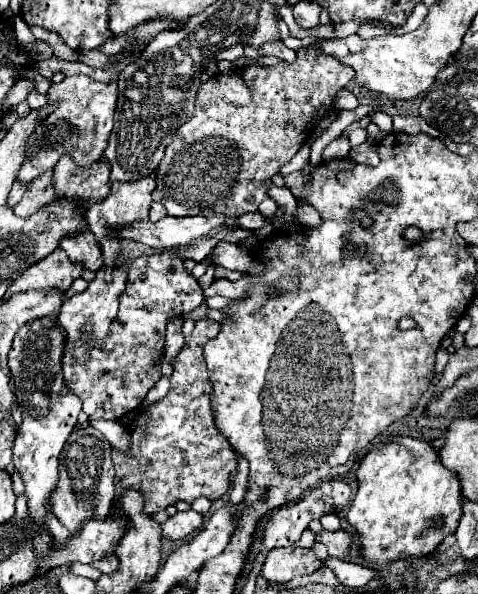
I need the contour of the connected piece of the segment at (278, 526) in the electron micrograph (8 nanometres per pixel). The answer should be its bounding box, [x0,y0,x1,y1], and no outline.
[262,480,350,550]

